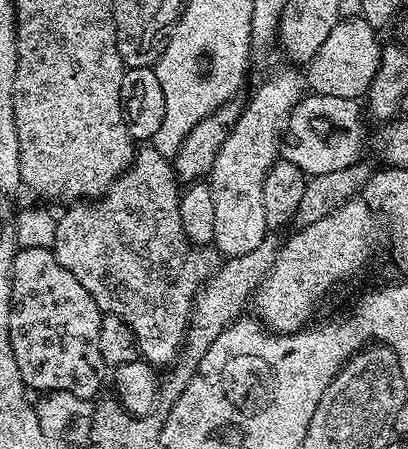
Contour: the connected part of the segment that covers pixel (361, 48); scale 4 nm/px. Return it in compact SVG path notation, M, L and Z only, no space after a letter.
M340 18L337 25L325 37L325 42L317 53L313 53L310 63L305 67L305 83L316 95L345 95L348 97L363 97L377 77L379 68L379 52L381 42L377 36L376 28L372 27L366 19Z

